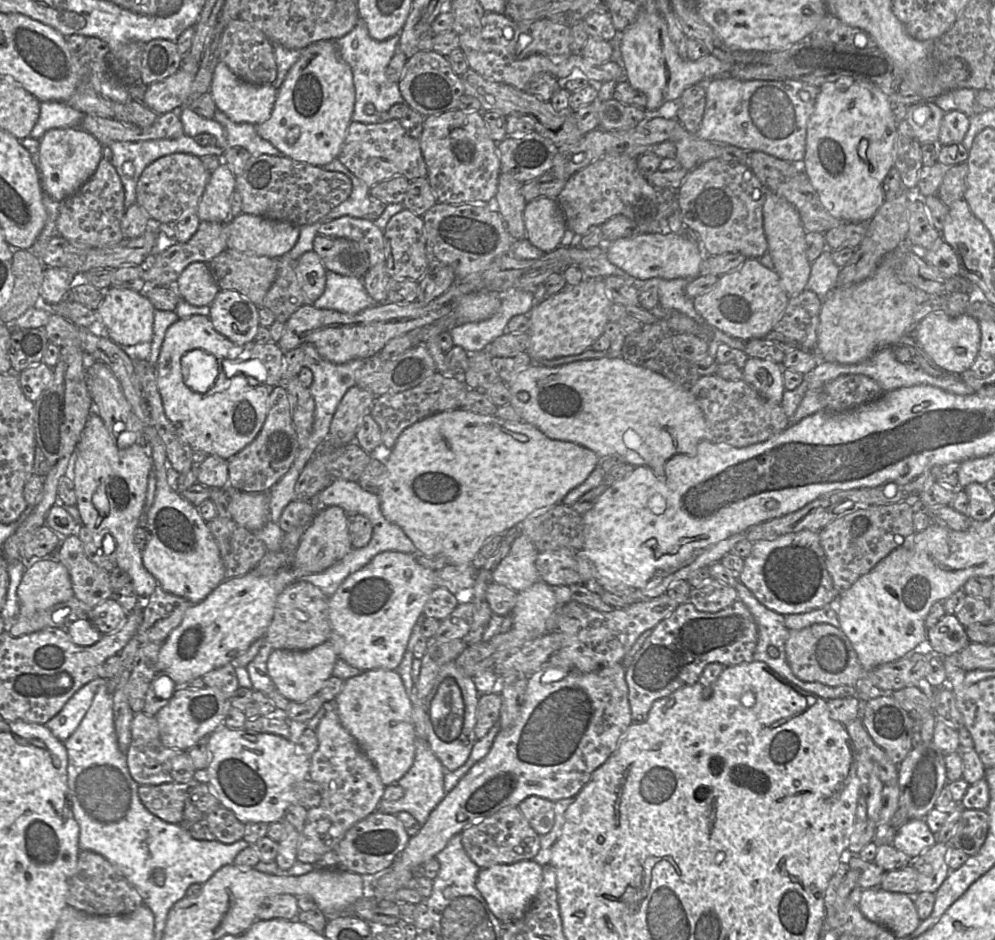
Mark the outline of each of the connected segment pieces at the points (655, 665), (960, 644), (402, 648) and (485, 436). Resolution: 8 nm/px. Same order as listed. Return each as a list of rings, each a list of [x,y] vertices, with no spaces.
[[[739,599],[715,613],[698,611],[689,601],[680,604],[652,629],[626,668],[625,680],[632,721],[644,721],[654,701],[697,683],[703,669],[710,663],[729,667],[754,661],[757,639],[754,618]]]
[[[946,614],[935,626],[927,630],[927,637],[935,652],[942,657],[961,652],[971,643],[966,628],[952,614]]]
[[[381,552],[363,568],[349,575],[329,599],[331,632],[328,641],[340,659],[362,672],[379,668],[396,670],[404,657],[412,629],[435,588],[435,571],[421,566],[416,555]]]
[[[453,409],[430,415],[403,430],[385,462],[385,480],[379,490],[378,497],[384,517],[401,527],[415,545],[418,554],[424,556],[442,555],[446,557],[448,564],[457,566],[472,565],[472,560],[480,552],[487,539],[495,535],[502,535],[507,530],[521,524],[535,510],[561,503],[572,489],[588,478],[600,461],[601,458],[592,450],[574,442],[551,439],[533,425],[523,421],[511,422],[495,415],[483,415],[468,410]]]

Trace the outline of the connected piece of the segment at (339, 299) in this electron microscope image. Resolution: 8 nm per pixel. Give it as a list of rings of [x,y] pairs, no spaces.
[[[327,271],[325,290],[313,305],[319,309],[332,309],[343,313],[358,313],[376,305],[362,278]]]

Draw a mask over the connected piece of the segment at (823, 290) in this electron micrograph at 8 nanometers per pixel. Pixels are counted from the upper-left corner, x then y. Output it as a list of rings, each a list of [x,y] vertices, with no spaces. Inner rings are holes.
[[[825,247],[811,265],[806,289],[815,292],[822,302],[827,293],[836,287],[840,269],[833,261],[832,250]]]

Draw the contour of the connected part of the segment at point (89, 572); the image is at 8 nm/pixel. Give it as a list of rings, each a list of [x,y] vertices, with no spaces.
[[[77,535],[62,537],[62,542],[52,557],[67,568],[74,596],[89,607],[94,608],[114,596],[109,571],[86,557]]]

